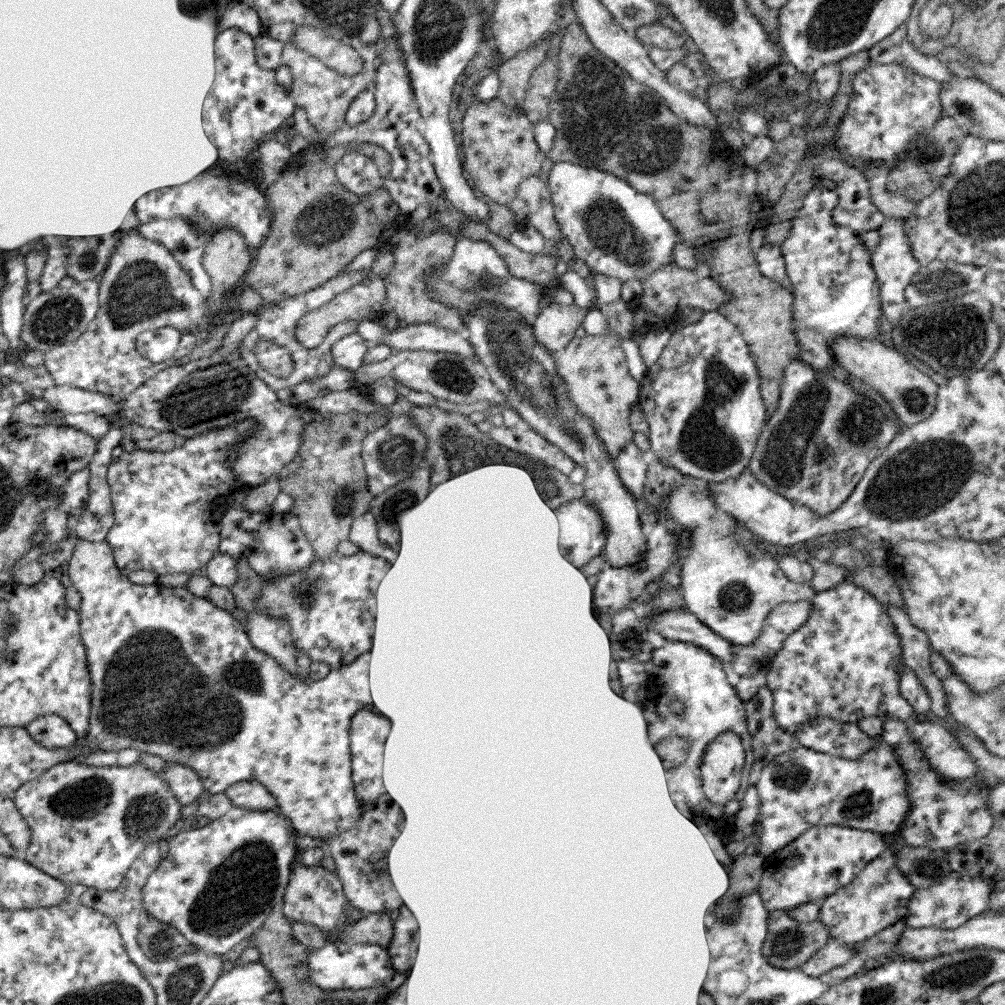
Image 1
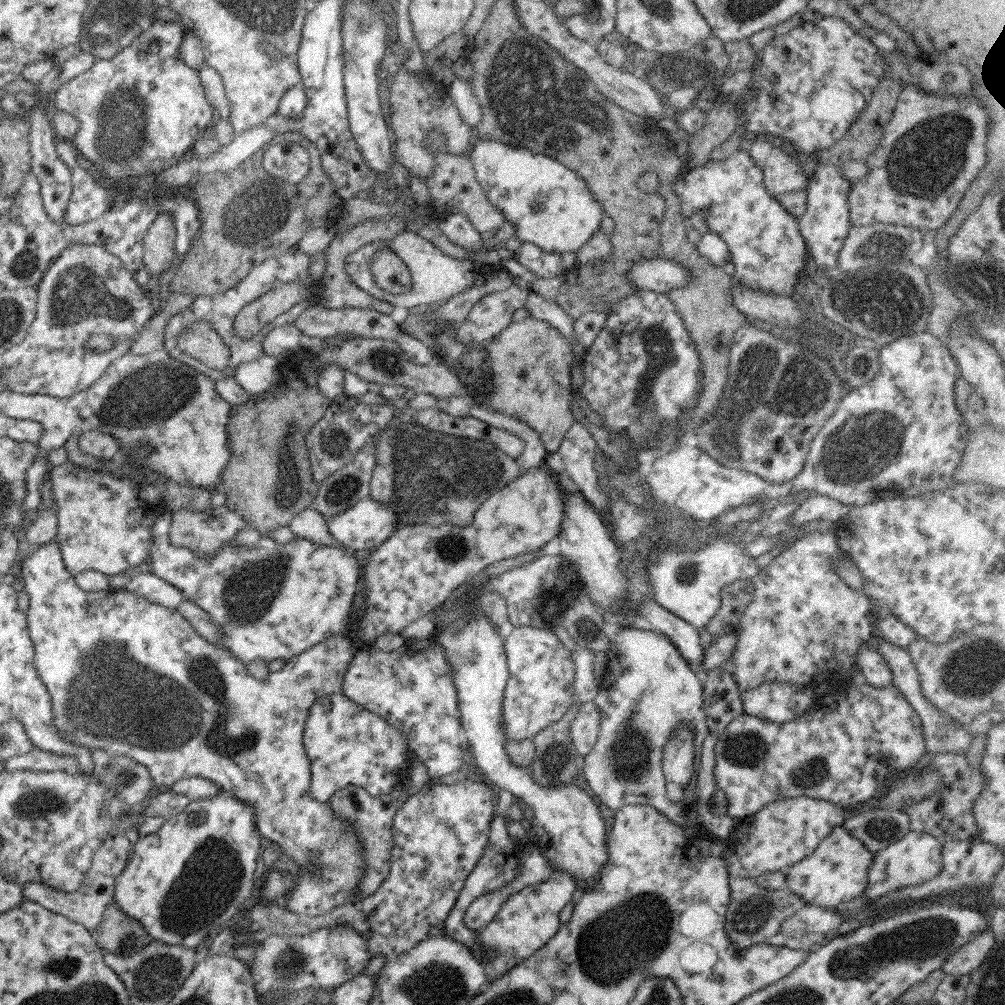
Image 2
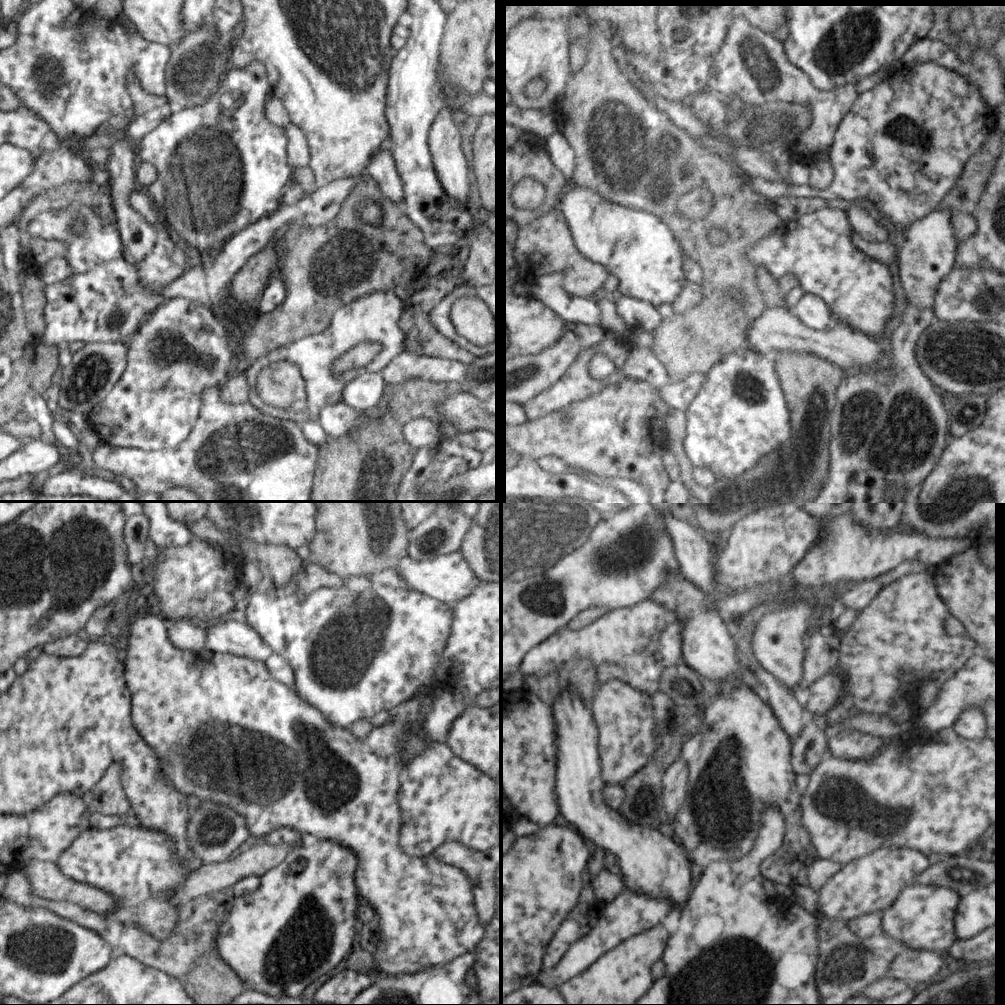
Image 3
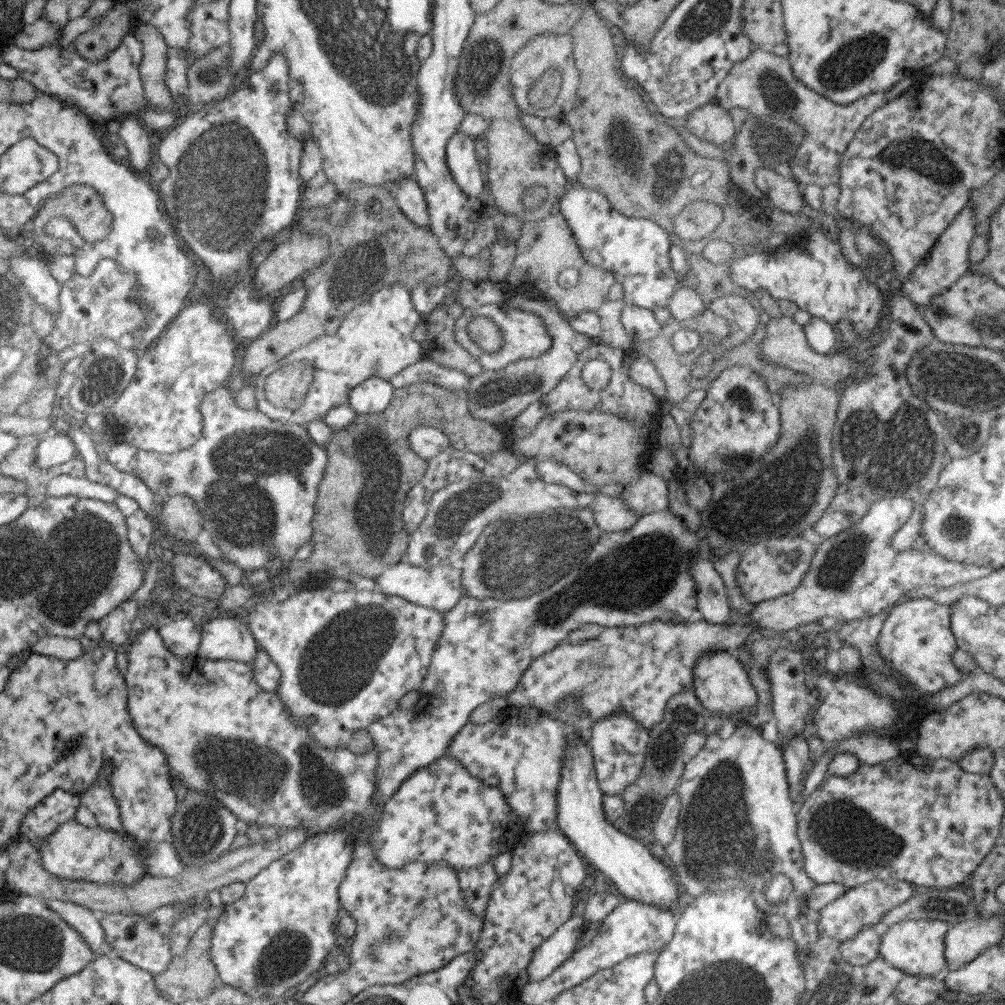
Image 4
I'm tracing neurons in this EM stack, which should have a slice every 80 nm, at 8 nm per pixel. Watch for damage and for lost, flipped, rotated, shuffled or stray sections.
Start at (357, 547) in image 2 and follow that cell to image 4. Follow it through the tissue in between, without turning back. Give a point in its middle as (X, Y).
(440, 588)

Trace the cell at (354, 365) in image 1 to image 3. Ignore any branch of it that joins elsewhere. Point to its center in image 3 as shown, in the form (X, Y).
(363, 393)

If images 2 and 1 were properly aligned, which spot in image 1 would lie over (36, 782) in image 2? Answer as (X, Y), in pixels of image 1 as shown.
(78, 777)

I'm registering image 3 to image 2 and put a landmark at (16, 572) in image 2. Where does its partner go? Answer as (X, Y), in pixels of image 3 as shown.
(110, 629)

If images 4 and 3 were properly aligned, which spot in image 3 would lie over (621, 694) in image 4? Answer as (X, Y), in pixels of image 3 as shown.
(621, 675)

